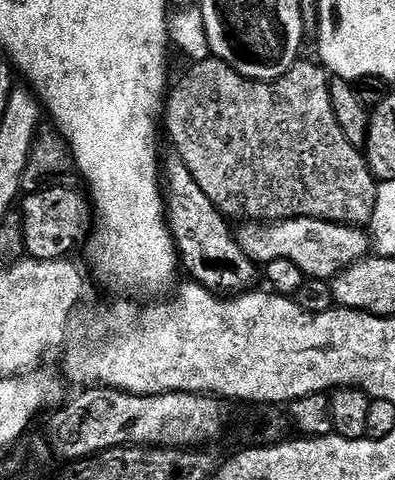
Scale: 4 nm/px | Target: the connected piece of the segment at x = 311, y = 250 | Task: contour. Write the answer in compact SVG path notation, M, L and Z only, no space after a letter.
M283 219L280 223L260 225L247 221L237 231L244 253L256 264L288 259L301 265L304 276L312 279L332 280L340 271L359 259L366 259L373 243L366 230L346 223L330 223L324 219Z

